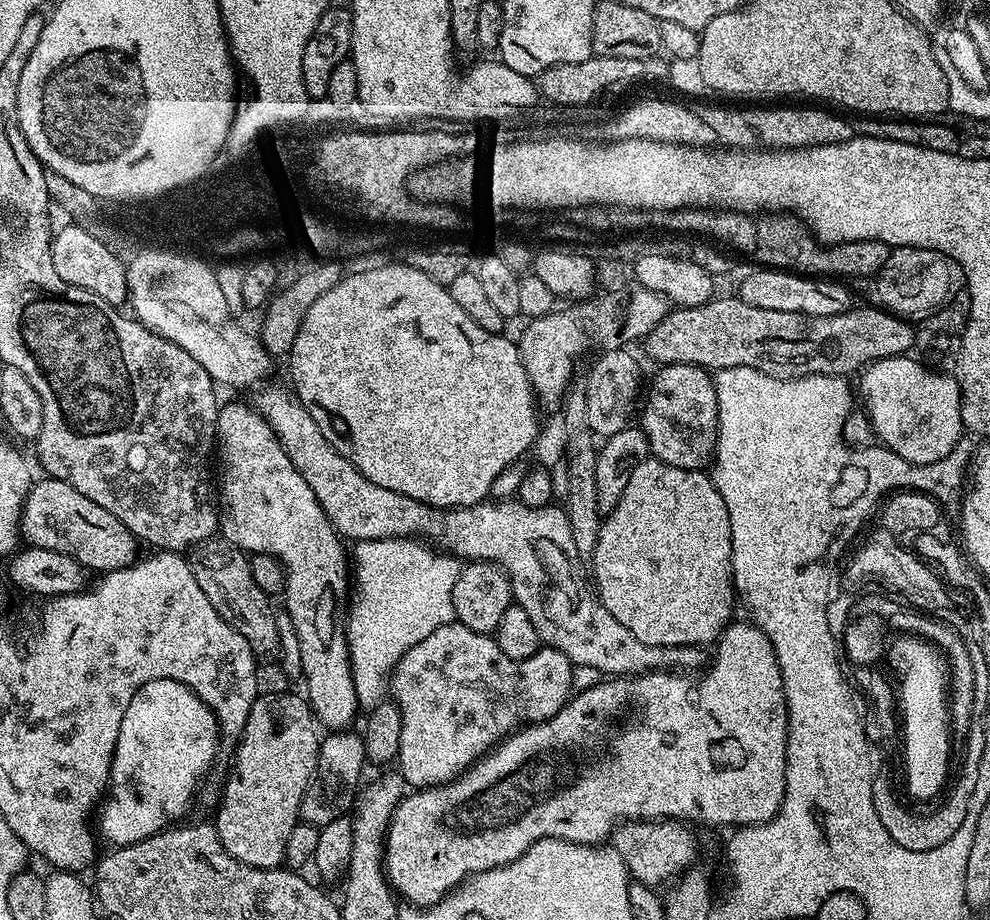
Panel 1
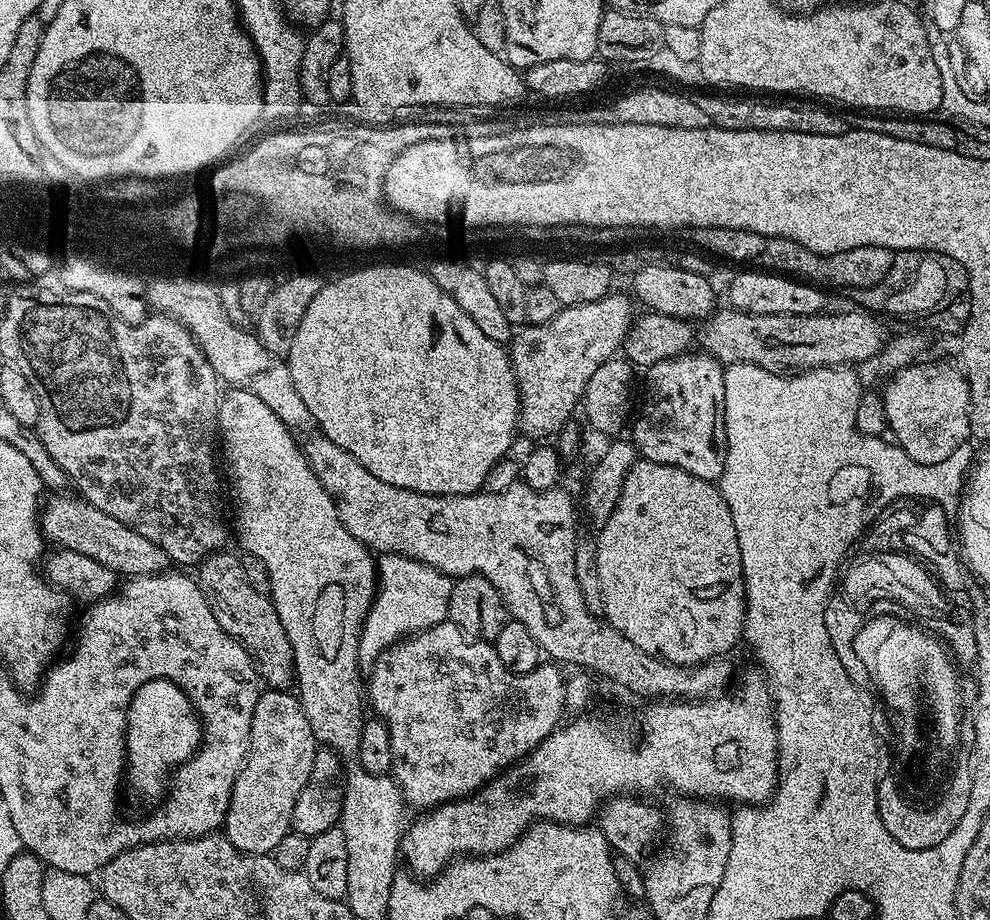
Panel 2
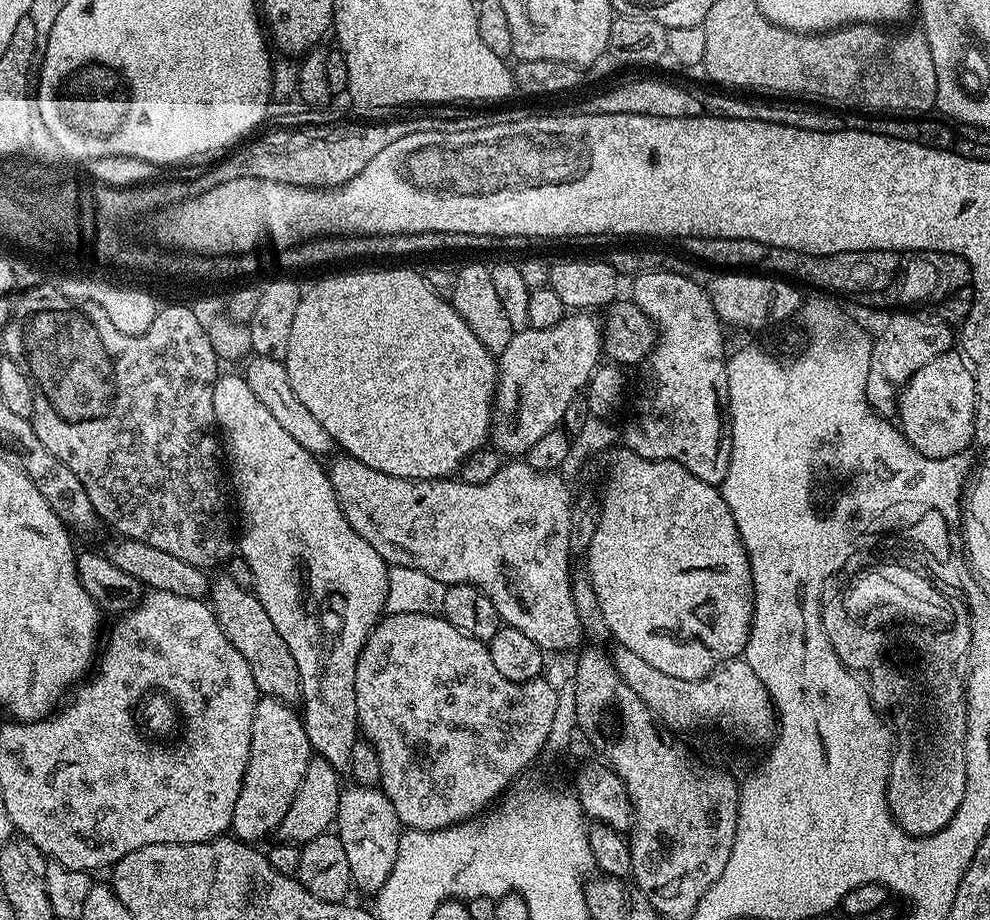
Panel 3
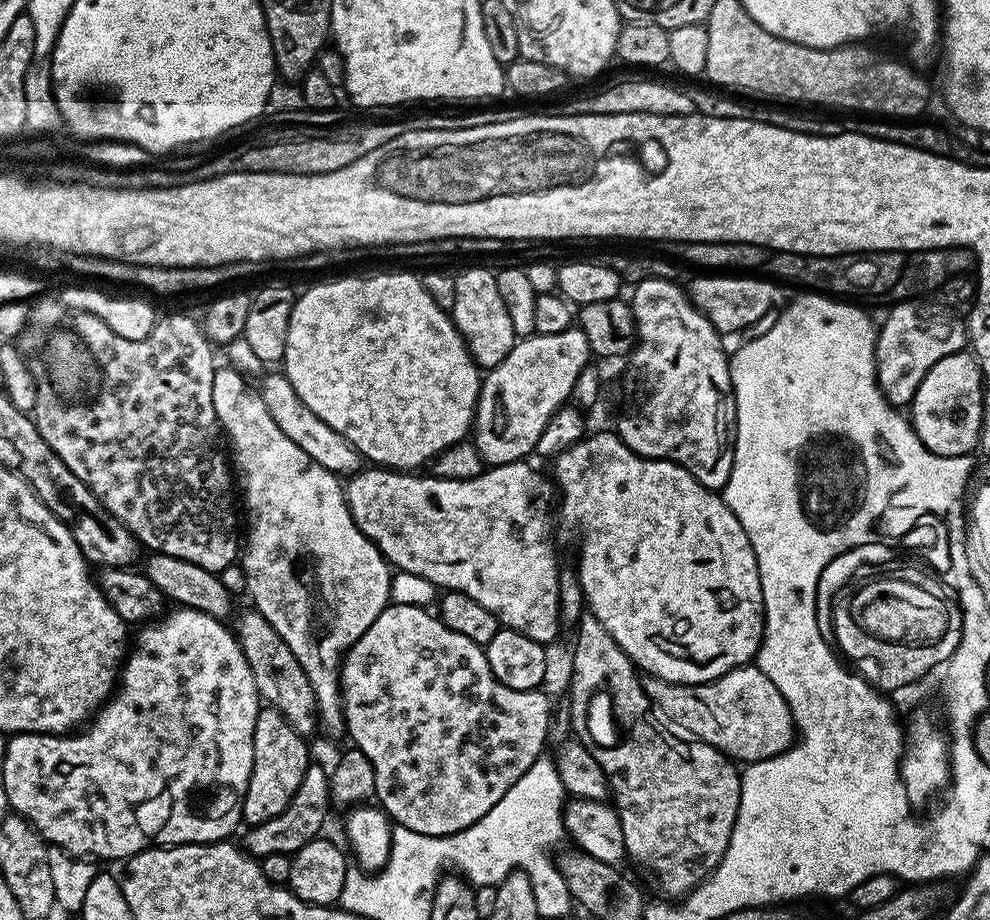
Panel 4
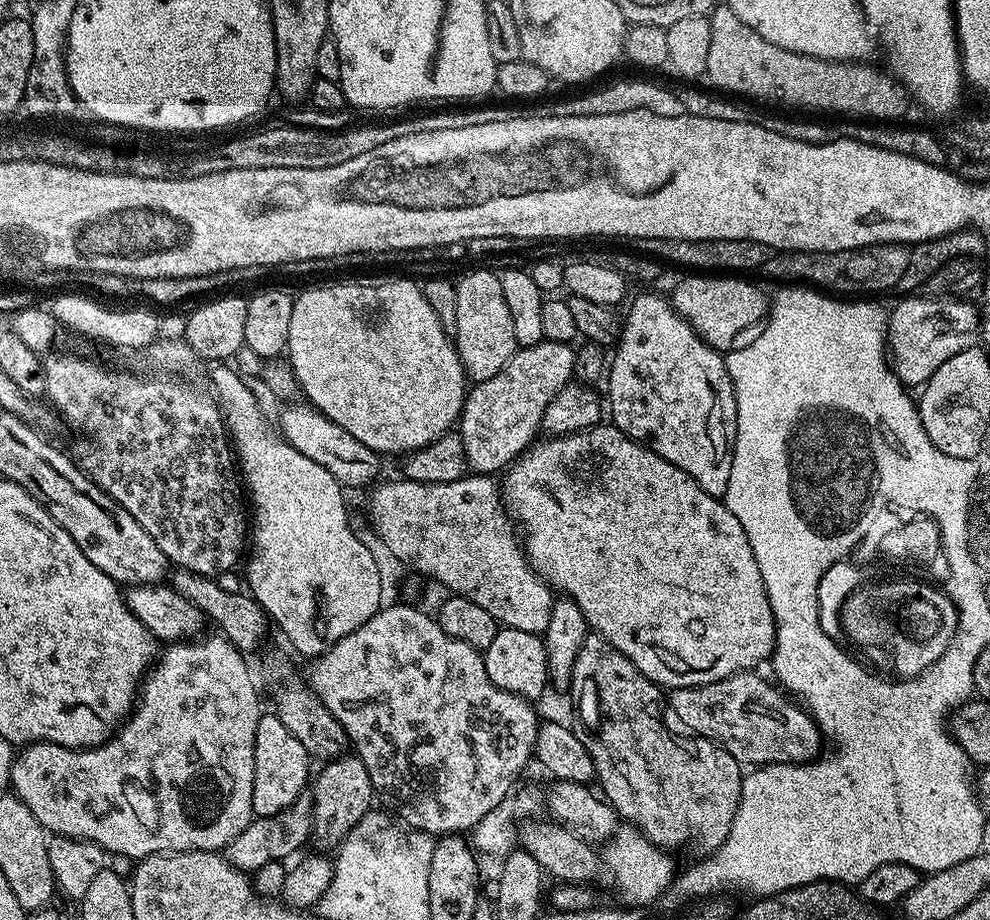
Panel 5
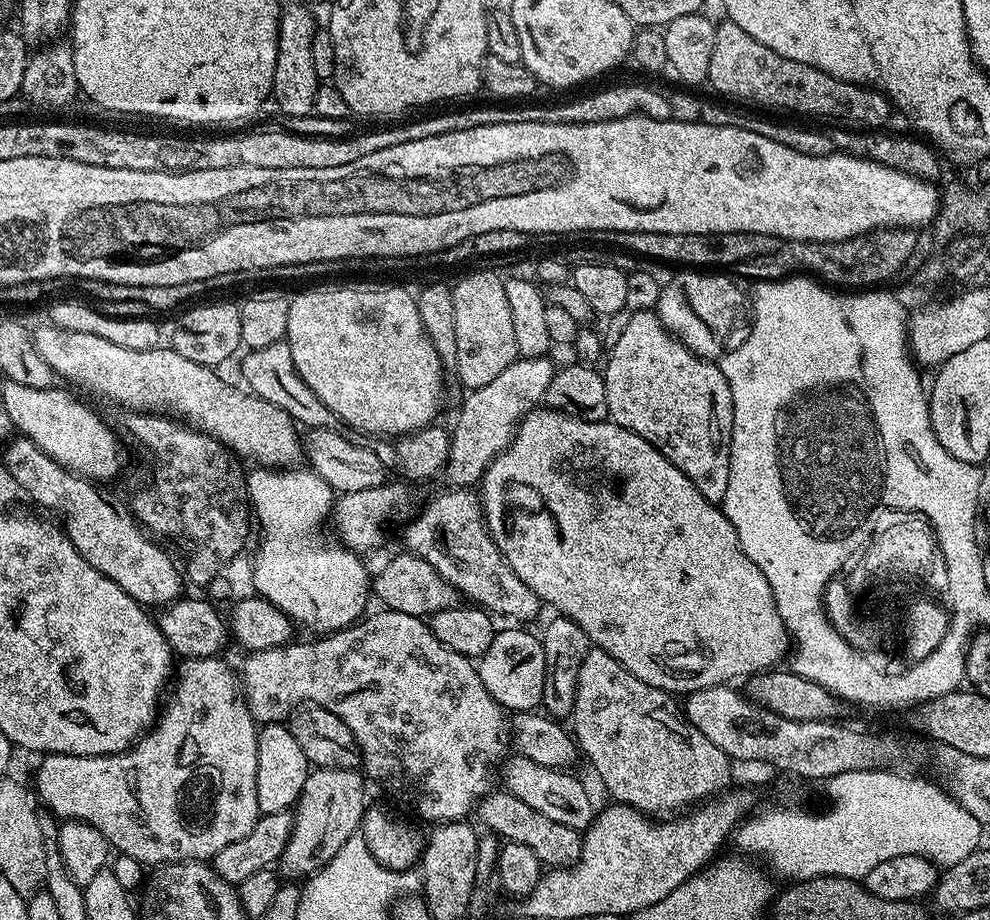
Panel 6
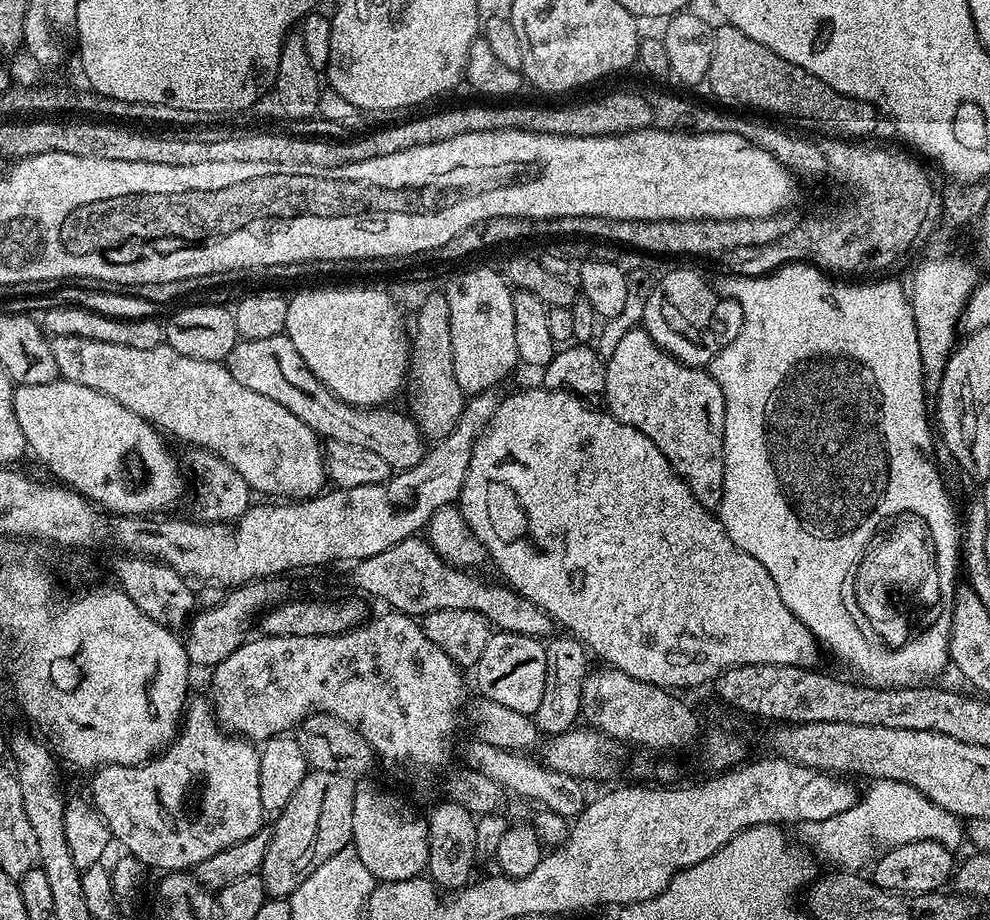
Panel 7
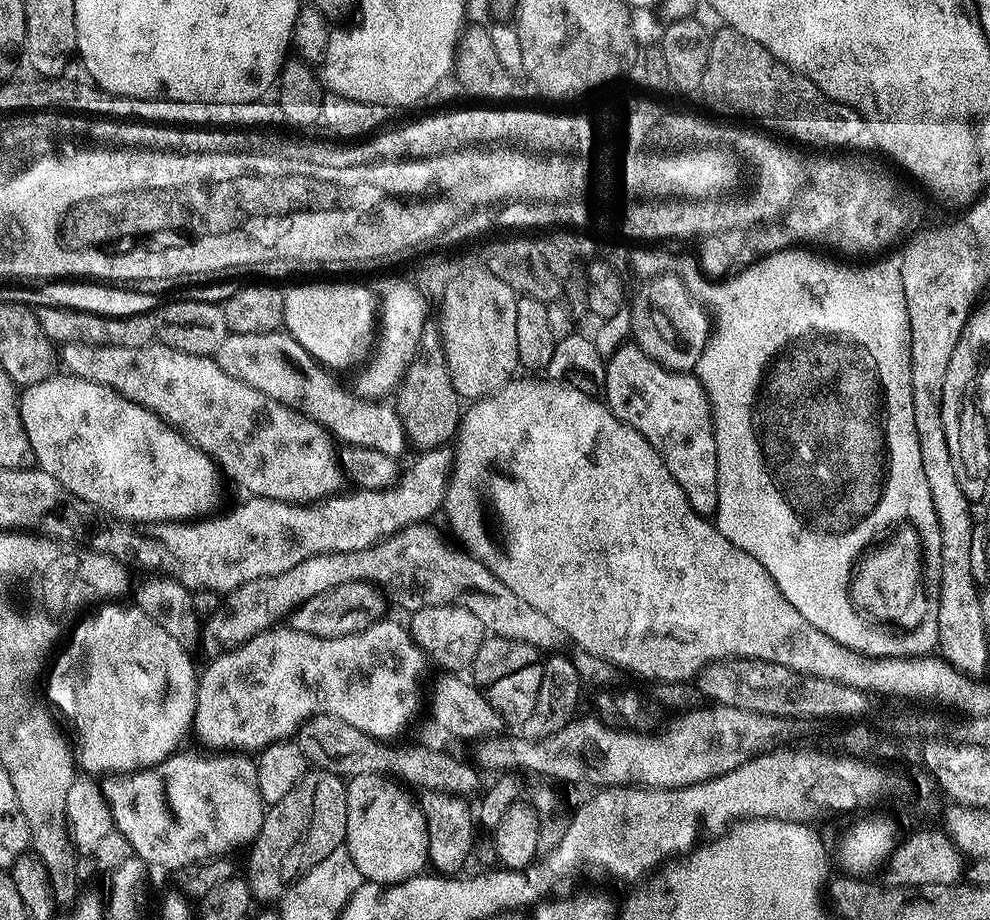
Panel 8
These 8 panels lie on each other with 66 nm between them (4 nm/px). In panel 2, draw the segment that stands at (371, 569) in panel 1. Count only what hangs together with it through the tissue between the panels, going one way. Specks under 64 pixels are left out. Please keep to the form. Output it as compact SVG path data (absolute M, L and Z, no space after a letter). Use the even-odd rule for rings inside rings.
M393 552L381 555L378 560L376 596L372 599L360 631L361 665L372 665L397 640L403 640L413 632L433 628L435 624L445 623L448 620L453 583L453 577L414 558L406 558Z

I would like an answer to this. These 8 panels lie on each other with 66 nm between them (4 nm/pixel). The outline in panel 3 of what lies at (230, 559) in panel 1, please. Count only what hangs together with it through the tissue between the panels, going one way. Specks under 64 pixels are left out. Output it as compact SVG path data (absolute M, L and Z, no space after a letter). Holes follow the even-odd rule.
M225 574L213 579L210 584L210 607L216 616L218 626L222 626L222 634L230 638L234 650L246 658L250 666L250 674L254 674L256 689L265 696L273 696L285 702L300 700L300 679L298 666L294 663L294 654L290 654L290 646L282 642L282 634L278 634L274 622L262 610L262 602L258 602L255 591L238 587L232 578Z

